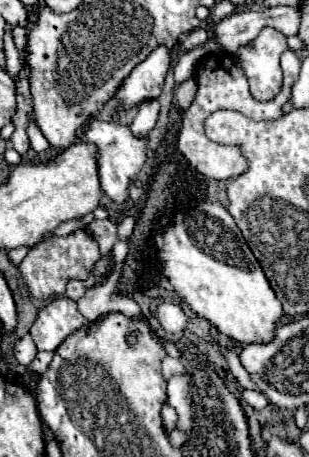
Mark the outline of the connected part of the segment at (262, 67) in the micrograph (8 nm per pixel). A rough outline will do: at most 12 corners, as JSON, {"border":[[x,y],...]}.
{"border":[[265,27],[235,53],[251,95],[269,101],[283,81],[285,35]]}

